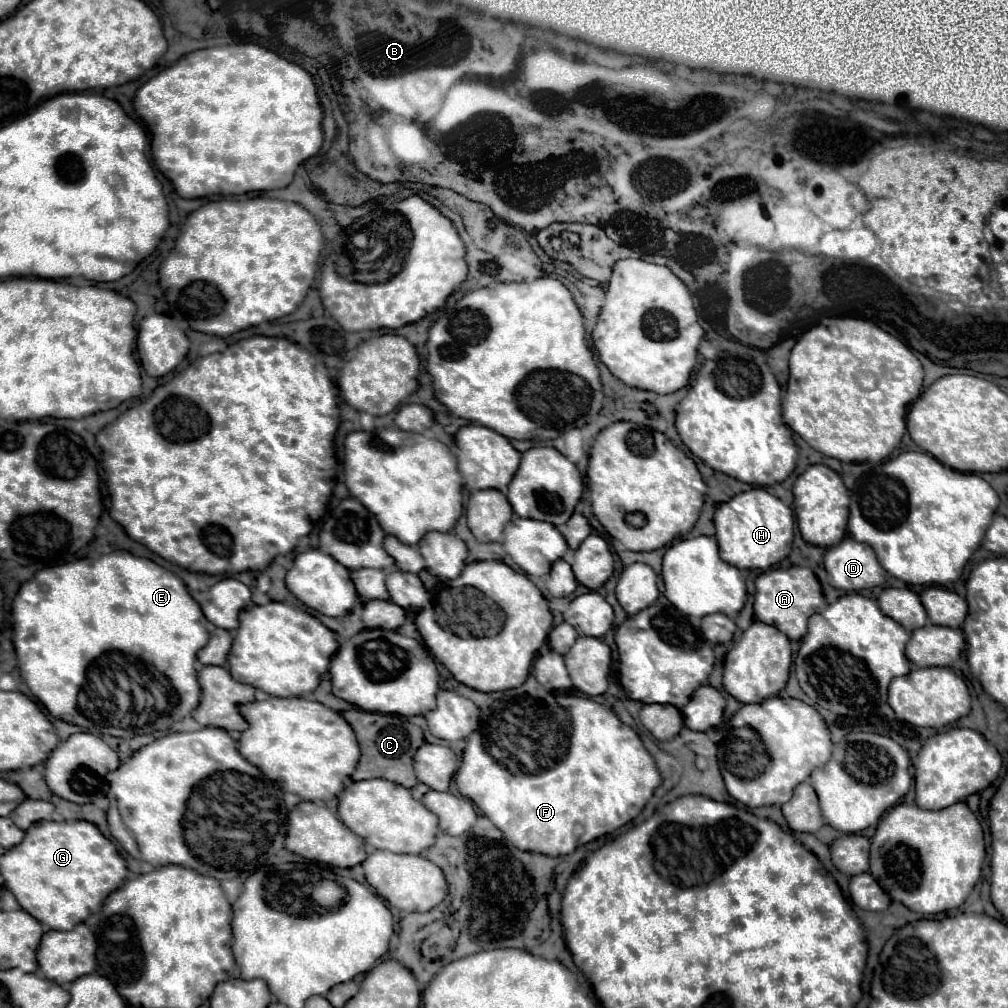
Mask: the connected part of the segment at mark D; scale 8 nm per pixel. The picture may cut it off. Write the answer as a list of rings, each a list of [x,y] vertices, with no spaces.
[[[845,537],[839,545],[827,549],[823,563],[829,583],[841,591],[871,589],[885,581],[885,569],[879,565],[875,551],[853,537]]]

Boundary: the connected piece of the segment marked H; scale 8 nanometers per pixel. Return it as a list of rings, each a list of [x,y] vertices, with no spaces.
[[[751,489],[721,503],[715,511],[715,527],[723,561],[739,569],[769,569],[785,559],[793,545],[793,513],[781,499],[765,489]]]

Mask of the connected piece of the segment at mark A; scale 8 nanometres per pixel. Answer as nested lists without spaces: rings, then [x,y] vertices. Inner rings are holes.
[[[787,567],[765,571],[755,579],[755,587],[757,587],[755,617],[767,625],[775,625],[781,633],[785,633],[793,641],[799,641],[807,633],[807,619],[813,613],[821,613],[827,607],[821,583],[809,567]]]

